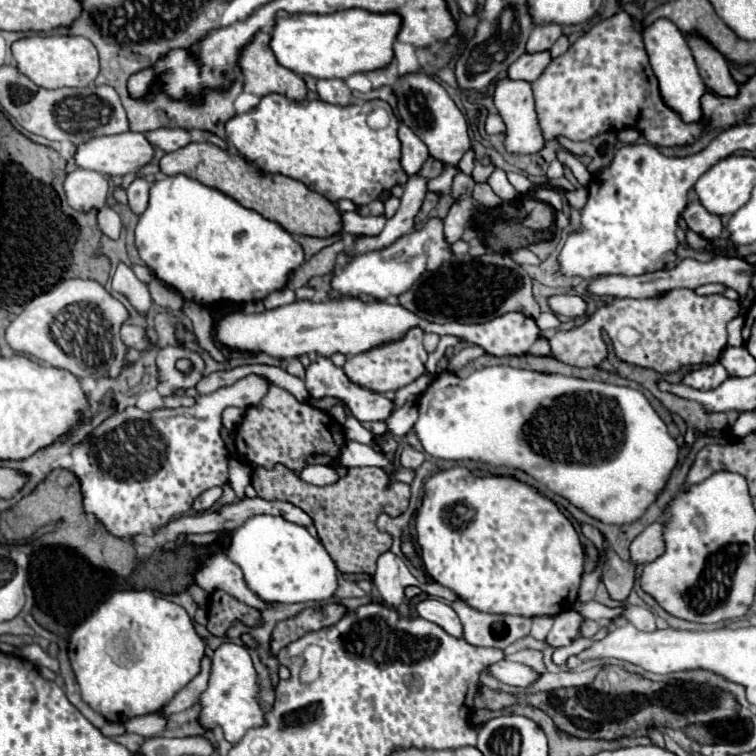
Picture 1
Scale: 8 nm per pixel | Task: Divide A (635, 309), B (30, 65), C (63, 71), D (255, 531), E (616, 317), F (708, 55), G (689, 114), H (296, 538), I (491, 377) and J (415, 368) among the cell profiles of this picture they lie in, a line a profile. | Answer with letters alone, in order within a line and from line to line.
A E
B C
D H
F
G
I
J

